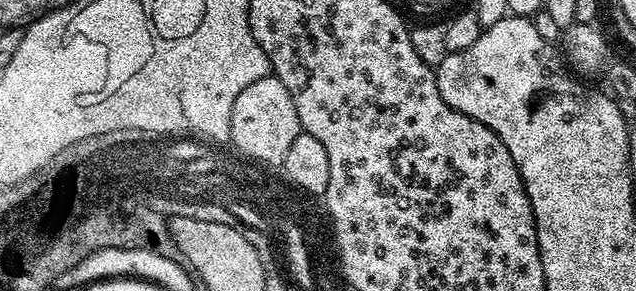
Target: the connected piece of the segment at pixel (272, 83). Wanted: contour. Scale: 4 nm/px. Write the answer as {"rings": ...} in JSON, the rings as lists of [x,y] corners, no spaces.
{"rings":[[[273,74],[253,82],[253,86],[245,86],[245,90],[237,94],[237,102],[233,102],[231,126],[237,147],[250,152],[253,157],[266,160],[277,160],[287,154],[289,146],[293,146],[293,138],[297,138],[301,131],[293,98],[289,98],[289,90],[285,90]]]}

